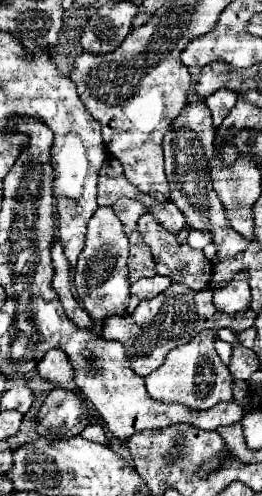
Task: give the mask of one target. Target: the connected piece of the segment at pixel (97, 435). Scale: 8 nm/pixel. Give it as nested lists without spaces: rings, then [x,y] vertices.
[[[89,422],[87,428],[83,430],[81,438],[87,438],[87,440],[99,442],[99,444],[107,444],[109,442],[109,438],[107,438],[107,434],[105,434],[105,430],[103,430],[103,426],[99,422]]]

